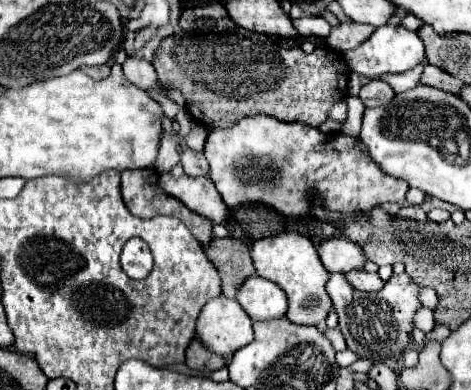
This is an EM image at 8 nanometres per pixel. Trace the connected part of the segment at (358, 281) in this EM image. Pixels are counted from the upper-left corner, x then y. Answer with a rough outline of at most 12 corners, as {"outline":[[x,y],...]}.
{"outline":[[365,270],[345,274],[355,290],[377,292],[383,288],[379,274]]}

